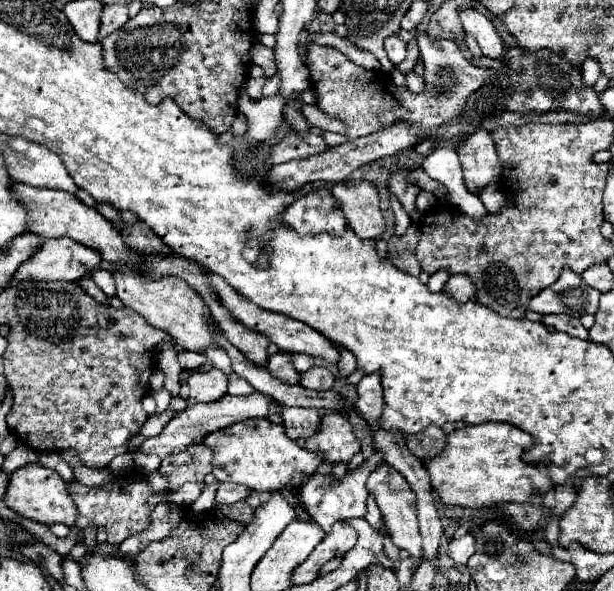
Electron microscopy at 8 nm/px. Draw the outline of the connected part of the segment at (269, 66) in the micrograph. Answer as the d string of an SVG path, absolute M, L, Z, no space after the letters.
M255 44L251 48L251 60L253 60L253 64L259 64L265 70L267 78L271 78L275 74L275 62L273 62L273 50L271 48Z

